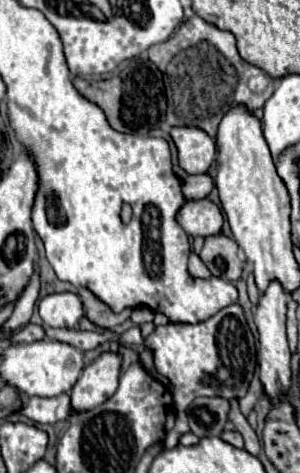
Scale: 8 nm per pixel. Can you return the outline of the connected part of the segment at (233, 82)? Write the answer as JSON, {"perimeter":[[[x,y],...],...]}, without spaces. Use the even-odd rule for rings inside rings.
{"perimeter":[[[192,16],[182,22],[170,40],[156,44],[148,50],[148,56],[164,74],[170,126],[196,126],[216,138],[216,126],[220,114],[232,106],[232,102],[244,102],[248,110],[262,108],[274,92],[274,80],[260,68],[244,62],[236,50],[236,38],[232,32]]]}

